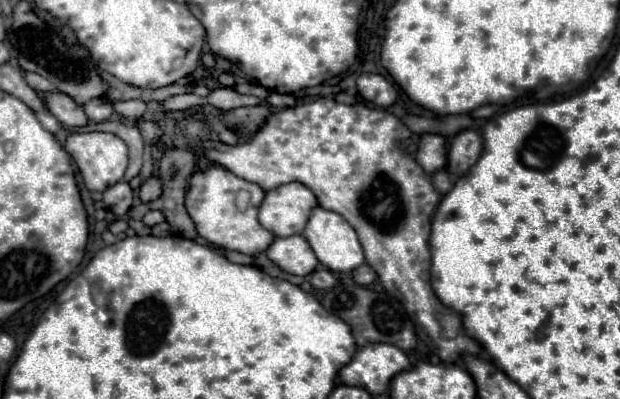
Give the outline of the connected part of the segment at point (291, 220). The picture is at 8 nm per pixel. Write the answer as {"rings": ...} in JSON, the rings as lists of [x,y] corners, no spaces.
{"rings":[[[287,183],[287,185],[279,185],[277,189],[271,189],[265,193],[265,201],[259,205],[259,221],[261,225],[265,225],[265,229],[269,229],[275,237],[289,237],[295,233],[301,233],[311,209],[317,205],[317,199],[313,195],[313,191],[301,183]]]}

